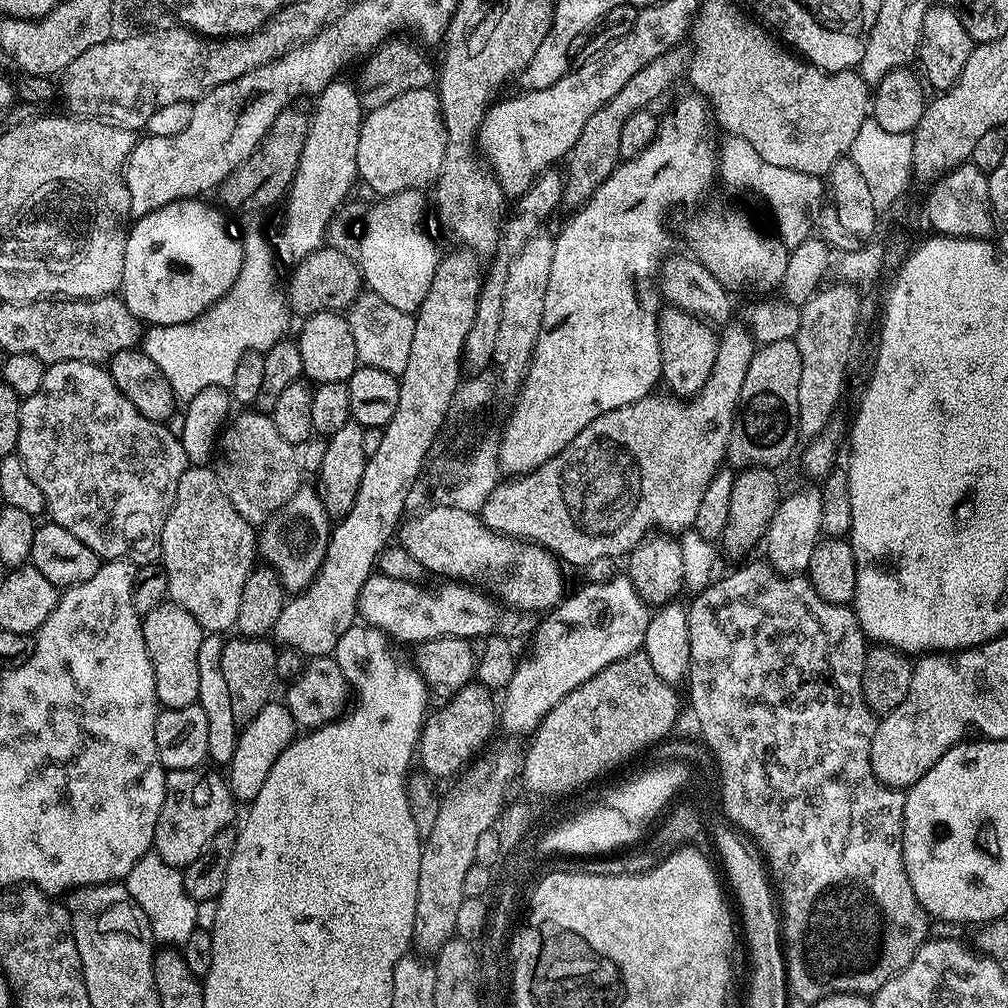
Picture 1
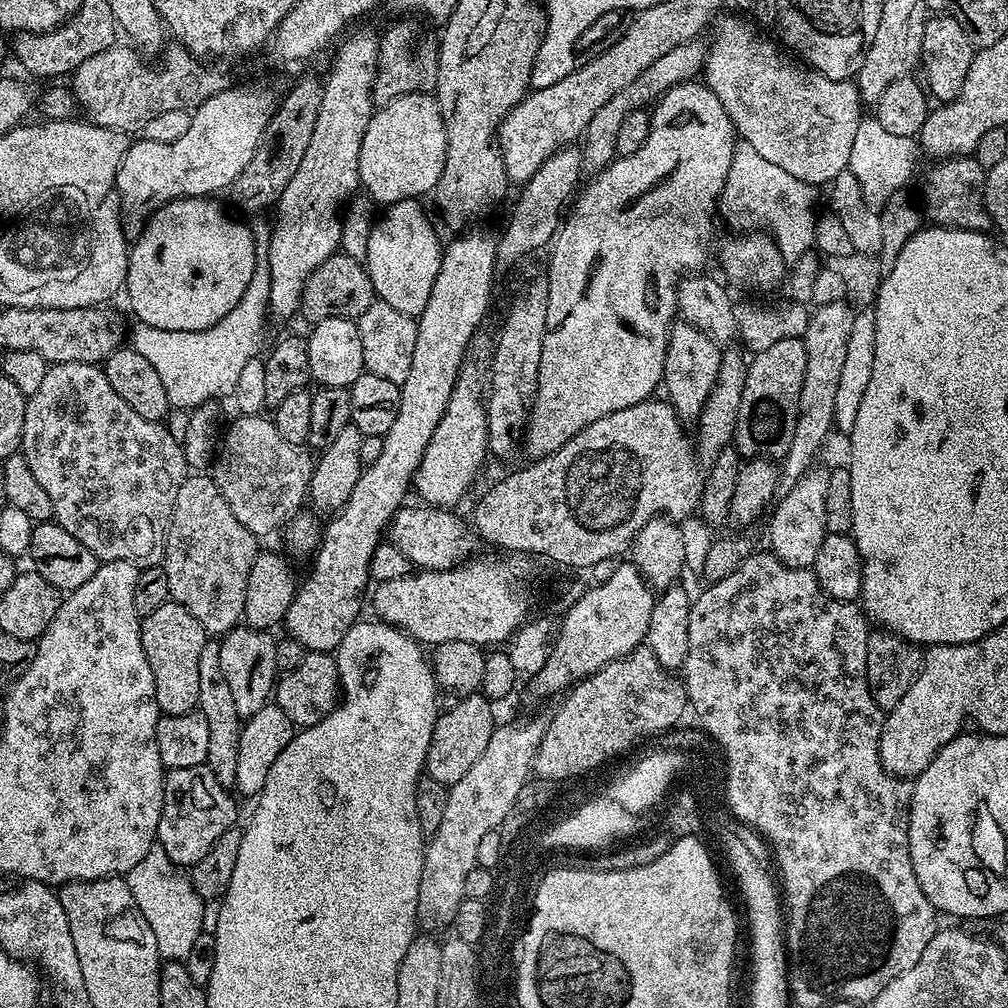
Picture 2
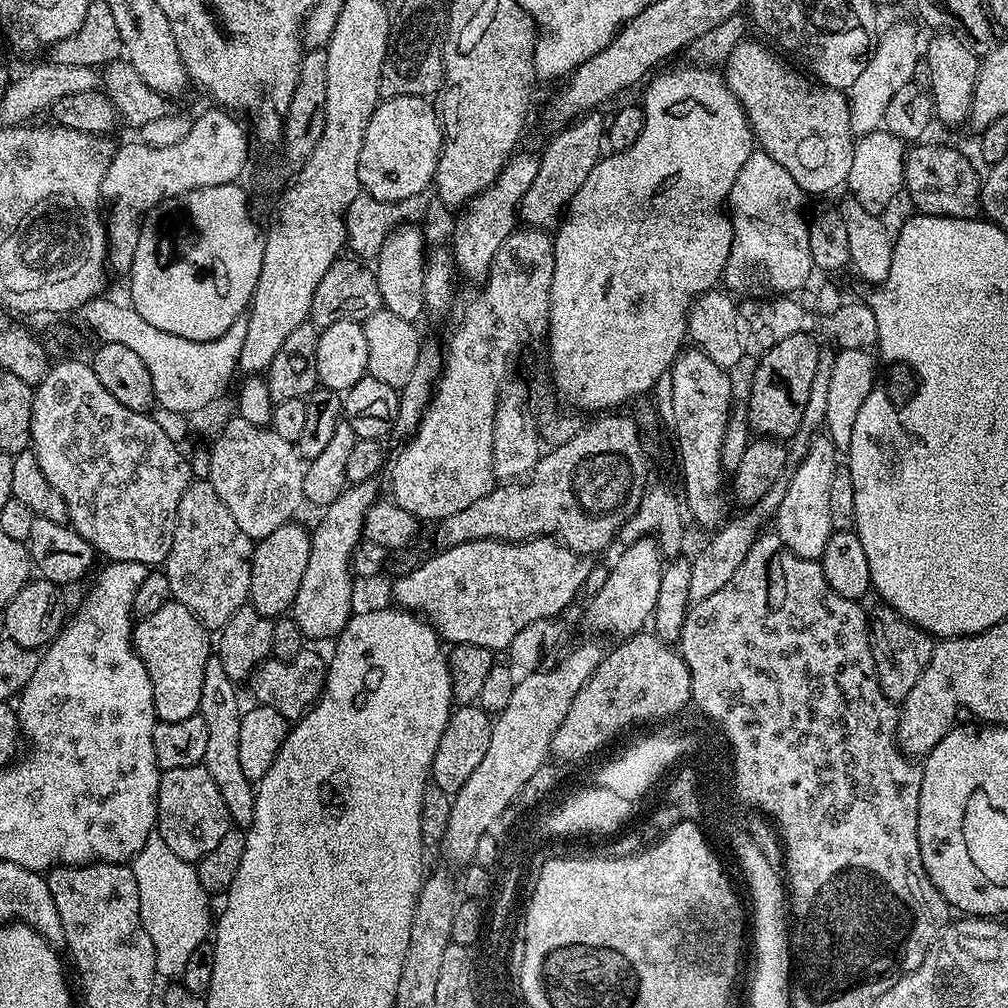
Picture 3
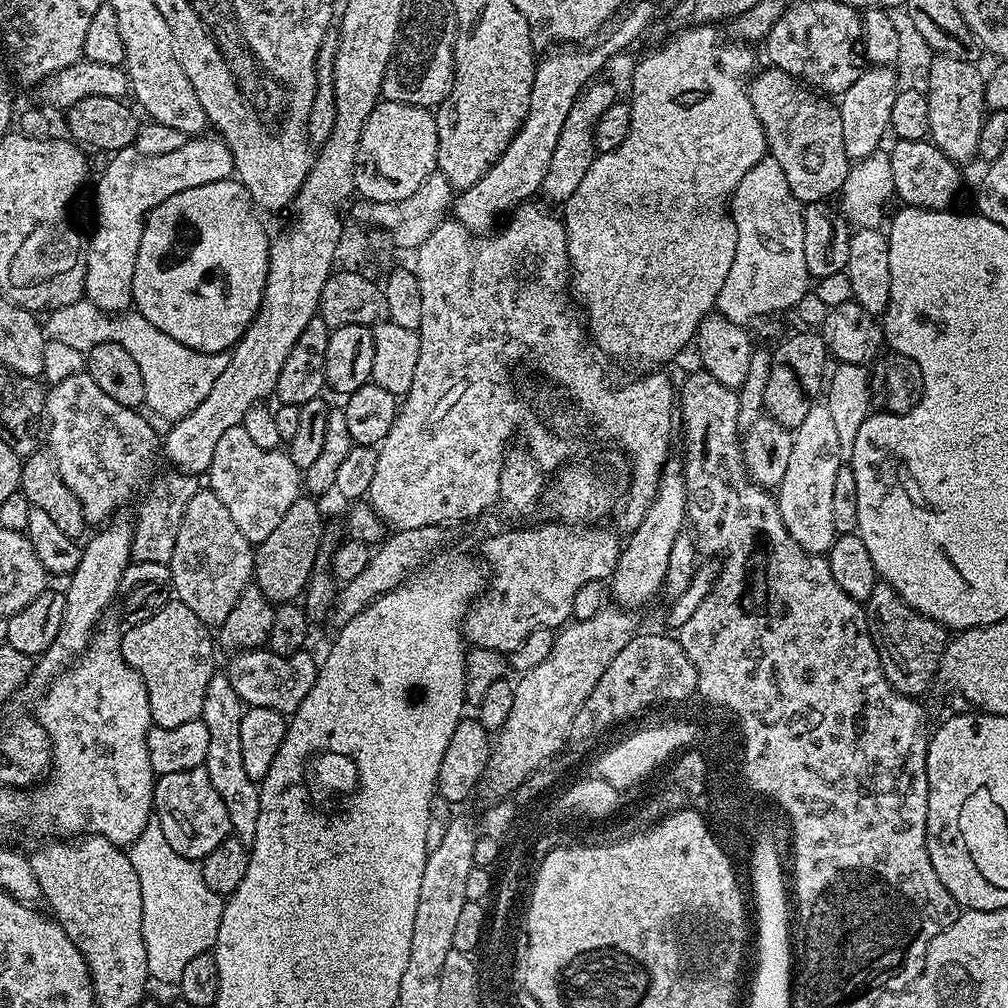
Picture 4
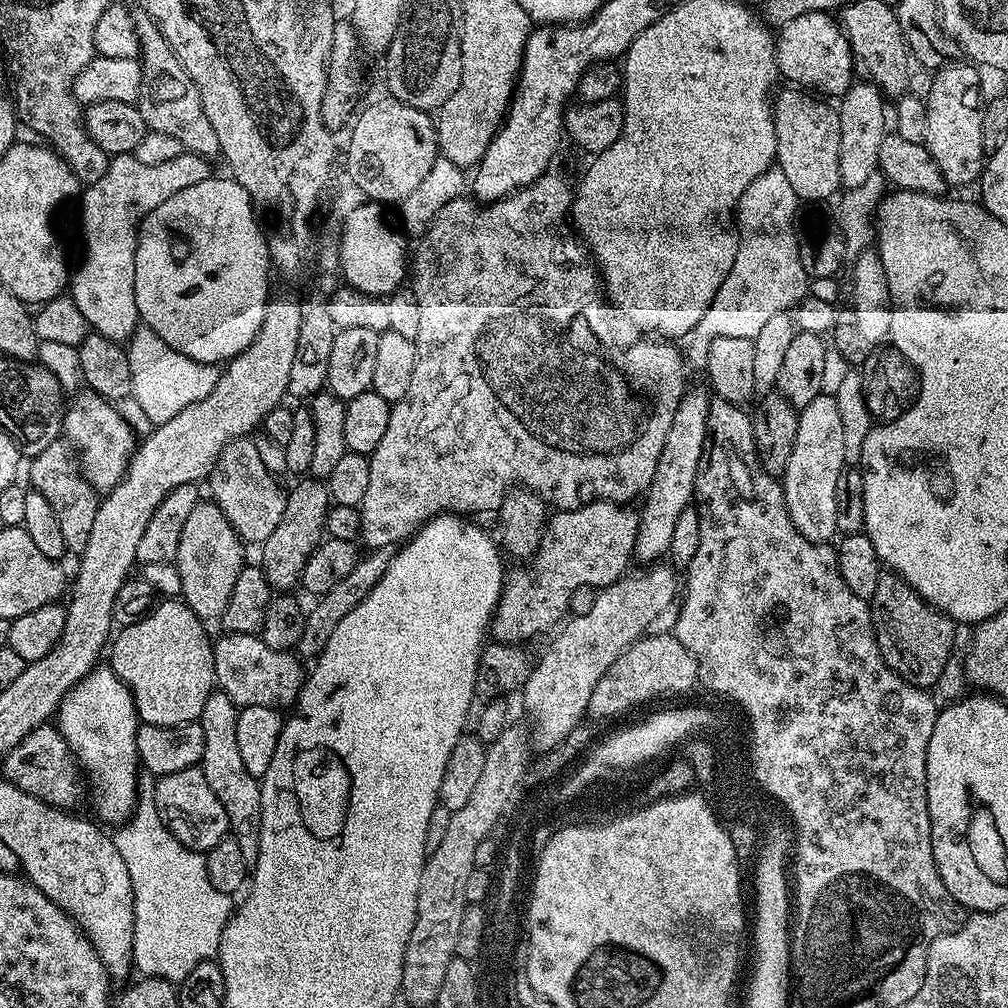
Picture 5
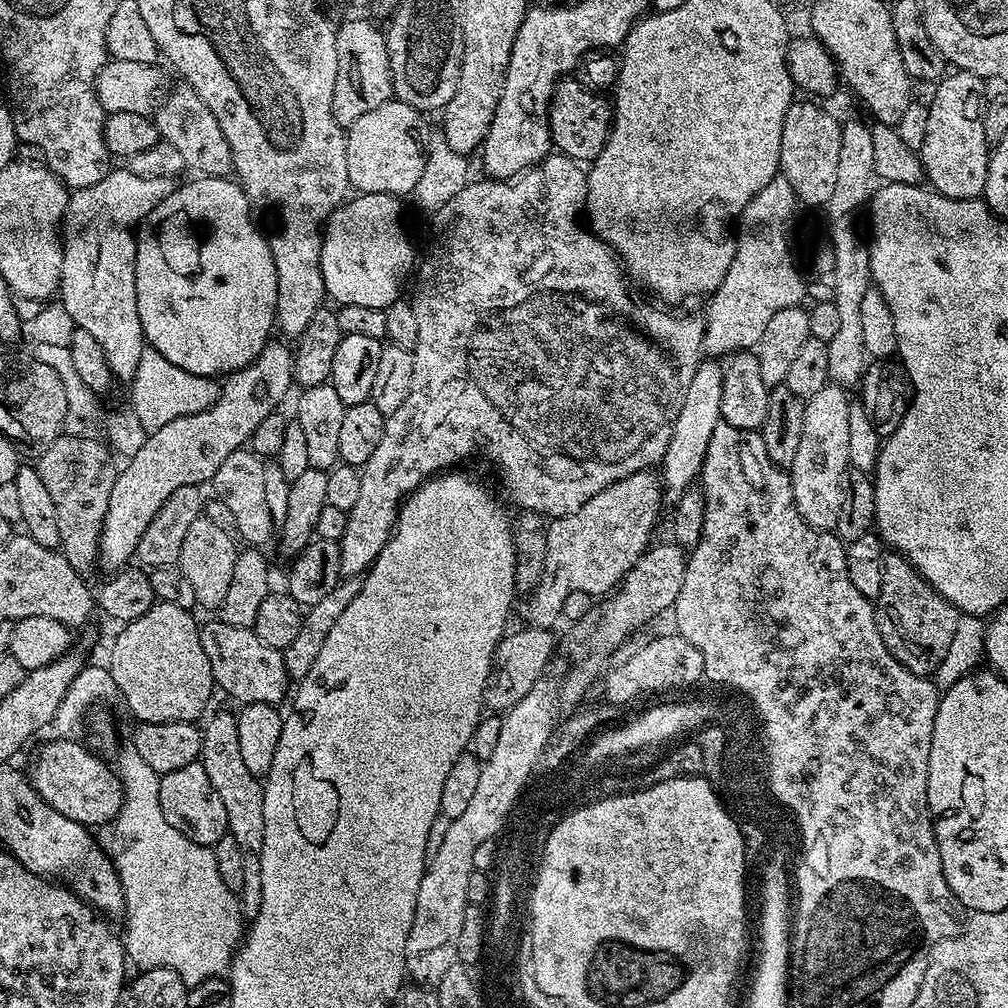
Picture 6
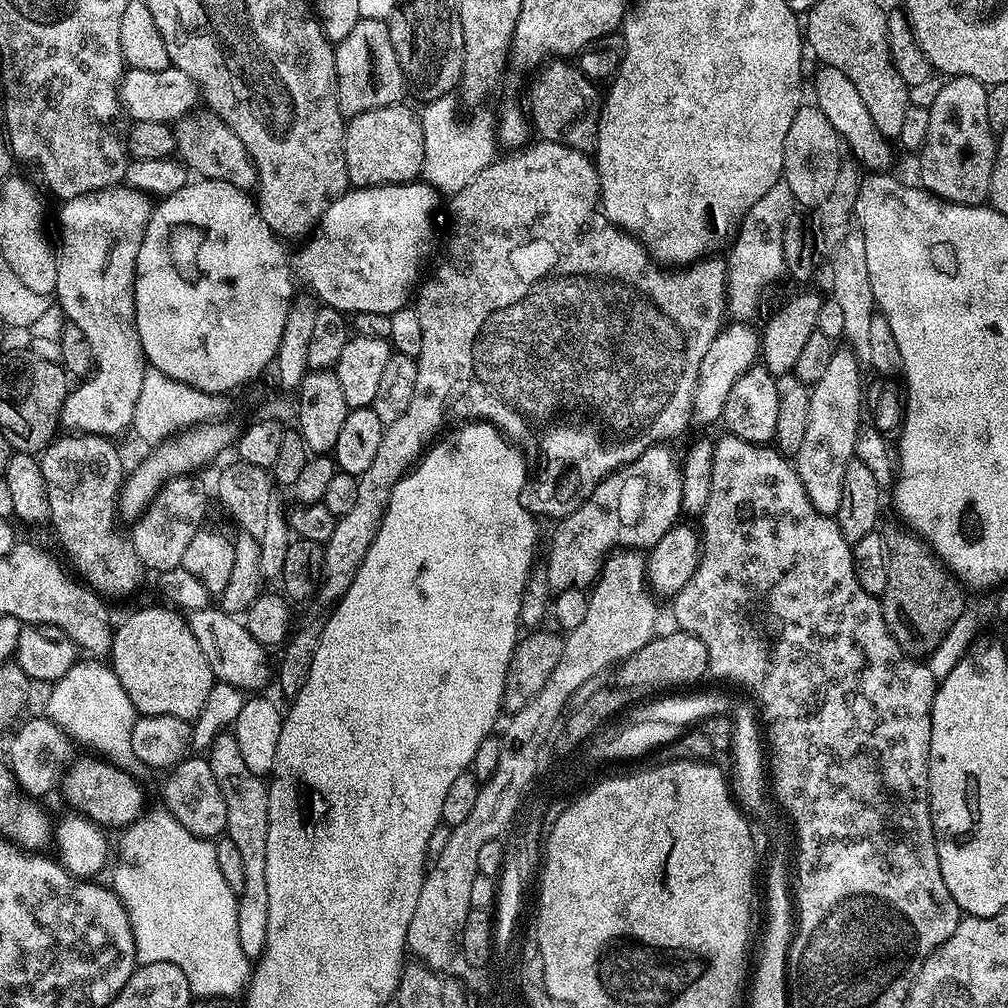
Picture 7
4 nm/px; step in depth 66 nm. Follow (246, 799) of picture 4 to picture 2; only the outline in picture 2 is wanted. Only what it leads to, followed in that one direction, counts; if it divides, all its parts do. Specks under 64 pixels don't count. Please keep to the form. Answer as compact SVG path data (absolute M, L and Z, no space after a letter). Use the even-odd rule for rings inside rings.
M205 642L202 646L202 659L198 661L198 711L206 718L206 727L210 730L210 750L208 751L207 766L218 778L222 787L232 790L236 786L236 768L238 766L238 742L240 741L240 729L242 721L238 710L234 706L234 697L230 691L230 685L226 682L226 674L222 674L222 661L220 658L220 646L216 642Z

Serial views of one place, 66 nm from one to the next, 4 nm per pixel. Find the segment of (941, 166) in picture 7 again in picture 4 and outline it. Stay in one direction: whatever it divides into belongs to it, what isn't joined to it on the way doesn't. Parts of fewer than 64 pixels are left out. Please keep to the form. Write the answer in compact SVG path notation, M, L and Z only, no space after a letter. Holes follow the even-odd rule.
M947 54L933 55L929 63L930 90L927 98L930 110L930 139L938 146L938 150L942 150L942 154L957 162L965 162L964 160L976 156L978 134L982 130L986 115L986 76L972 63L971 59Z

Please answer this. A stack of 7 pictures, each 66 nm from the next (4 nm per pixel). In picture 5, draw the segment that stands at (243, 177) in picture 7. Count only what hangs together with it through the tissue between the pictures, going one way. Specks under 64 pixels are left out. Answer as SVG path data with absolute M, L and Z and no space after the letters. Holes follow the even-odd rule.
M140 14L135 17L135 21L140 43L138 59L141 68L144 69L144 85L140 88L138 107L148 130L158 134L171 134L178 138L178 142L182 142L185 152L193 152L195 156L219 157L218 137L214 135L214 126L210 126L210 118L206 118L198 86L194 86L190 74L186 74L182 62L178 62L162 30L158 30L151 18L146 14Z

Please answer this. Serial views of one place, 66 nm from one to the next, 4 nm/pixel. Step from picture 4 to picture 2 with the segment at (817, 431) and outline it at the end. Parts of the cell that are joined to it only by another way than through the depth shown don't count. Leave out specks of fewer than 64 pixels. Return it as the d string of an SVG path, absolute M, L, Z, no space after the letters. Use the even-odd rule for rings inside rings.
M809 470L796 483L794 490L786 494L786 498L776 500L771 509L772 521L768 524L768 544L772 555L791 568L811 568L818 554L818 546L822 546L824 537L828 535L826 526L826 486L828 472Z

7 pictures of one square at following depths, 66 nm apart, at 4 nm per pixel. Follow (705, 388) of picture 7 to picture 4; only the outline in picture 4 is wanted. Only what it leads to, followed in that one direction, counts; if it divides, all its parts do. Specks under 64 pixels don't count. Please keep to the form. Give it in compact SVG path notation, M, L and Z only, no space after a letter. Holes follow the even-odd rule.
M670 458L664 464L662 478L658 482L658 490L650 504L650 510L646 510L640 525L631 529L629 536L632 537L621 547L616 569L610 577L610 596L611 599L612 596L616 599L613 601L619 607L637 610L636 608L642 607L655 592L659 593L663 589L670 546L674 546L674 538L678 538L685 531L687 515L684 461Z

